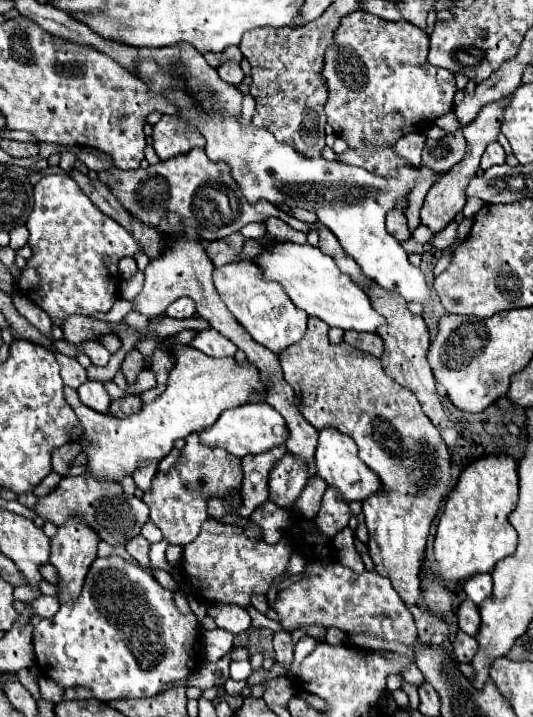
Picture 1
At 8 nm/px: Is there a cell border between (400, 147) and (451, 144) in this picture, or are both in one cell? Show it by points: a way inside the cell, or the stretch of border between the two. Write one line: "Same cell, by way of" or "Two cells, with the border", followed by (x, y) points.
Two cells, with the border (421, 166), (422, 149), (425, 140), (427, 139)

